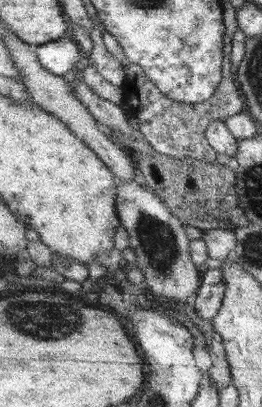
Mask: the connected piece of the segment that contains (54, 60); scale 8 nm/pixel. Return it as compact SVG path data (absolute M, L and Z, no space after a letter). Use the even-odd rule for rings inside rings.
M70 36L39 45L35 52L39 62L57 76L66 75L86 62L84 50Z

